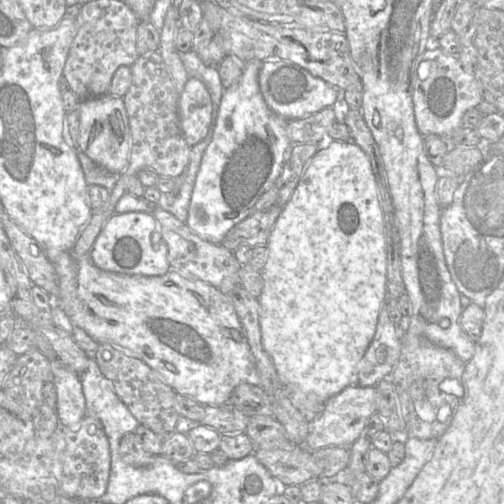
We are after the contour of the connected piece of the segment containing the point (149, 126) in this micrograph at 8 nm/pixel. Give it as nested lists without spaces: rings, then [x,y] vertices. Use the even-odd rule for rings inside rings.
[[[158,51],[145,53],[137,58],[131,68],[131,84],[123,97],[131,132],[131,153],[129,162],[110,192],[110,200],[105,209],[92,213],[88,224],[80,232],[72,251],[76,256],[88,255],[107,220],[115,214],[119,199],[127,193],[129,178],[144,168],[154,170],[159,176],[172,179],[187,168],[190,149],[180,128],[178,113],[179,94],[173,84]]]

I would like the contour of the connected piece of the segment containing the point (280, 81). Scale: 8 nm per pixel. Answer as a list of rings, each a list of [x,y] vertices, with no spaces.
[[[265,60],[259,75],[259,88],[269,108],[287,121],[300,119],[332,107],[343,98],[343,92],[329,85],[321,78],[315,77],[304,68],[287,60]]]

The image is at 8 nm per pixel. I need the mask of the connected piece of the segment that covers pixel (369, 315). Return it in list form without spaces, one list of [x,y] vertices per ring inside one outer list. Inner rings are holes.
[[[332,140],[328,147],[318,150],[311,158],[296,189],[283,207],[272,229],[267,243],[268,259],[262,270],[264,286],[258,299],[262,344],[273,362],[280,381],[287,387],[296,387],[303,392],[313,392],[327,399],[348,386],[358,385],[359,363],[374,336],[380,308],[384,300],[386,300],[387,267],[384,218],[379,204],[377,184],[370,160],[366,153],[353,141]]]

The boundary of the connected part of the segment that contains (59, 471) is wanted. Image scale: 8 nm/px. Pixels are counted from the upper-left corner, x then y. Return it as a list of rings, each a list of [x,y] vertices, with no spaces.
[[[86,415],[78,430],[58,428],[55,441],[53,475],[58,482],[58,495],[79,500],[97,501],[107,489],[111,452],[102,423]]]

